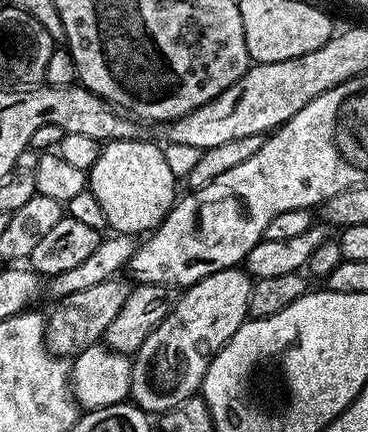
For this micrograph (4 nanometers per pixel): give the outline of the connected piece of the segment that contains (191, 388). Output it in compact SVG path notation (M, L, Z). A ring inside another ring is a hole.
M233 267L187 286L177 296L174 311L170 311L166 319L162 319L162 323L158 323L158 327L154 327L150 335L146 335L146 343L142 343L142 347L134 354L130 397L137 409L142 409L149 415L163 415L201 392L210 363L216 358L220 348L232 338L234 331L238 331L238 327L249 320L248 304L252 283L253 278L243 268Z

